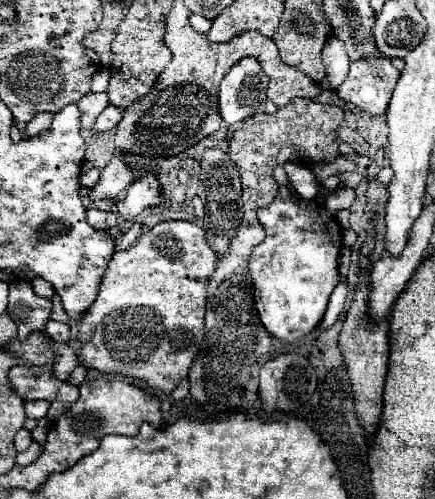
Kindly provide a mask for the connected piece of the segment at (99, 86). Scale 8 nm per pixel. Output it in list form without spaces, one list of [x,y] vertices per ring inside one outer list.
[[[104,68],[104,70],[98,70],[92,80],[90,80],[90,90],[92,92],[104,92],[106,86],[108,86],[108,80],[110,80],[110,70]]]

